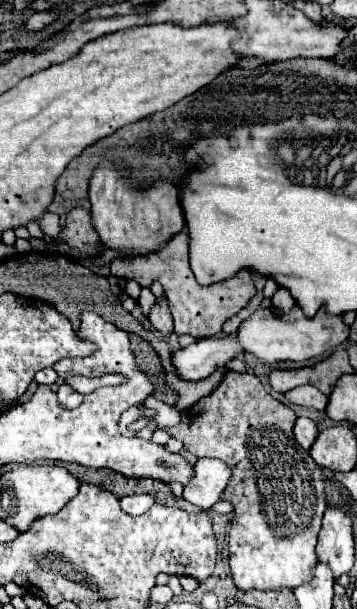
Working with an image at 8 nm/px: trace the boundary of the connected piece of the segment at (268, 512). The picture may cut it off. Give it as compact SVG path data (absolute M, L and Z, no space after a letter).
M226 372L220 386L190 410L182 412L182 422L168 428L176 440L184 442L184 448L194 456L220 458L232 468L232 480L222 498L234 504L234 518L230 530L230 570L234 584L240 592L246 590L282 590L298 588L310 582L316 566L316 536L320 532L324 516L324 476L322 468L310 458L310 454L294 442L292 426L296 414L286 404L272 398L262 386L260 378L248 372Z

